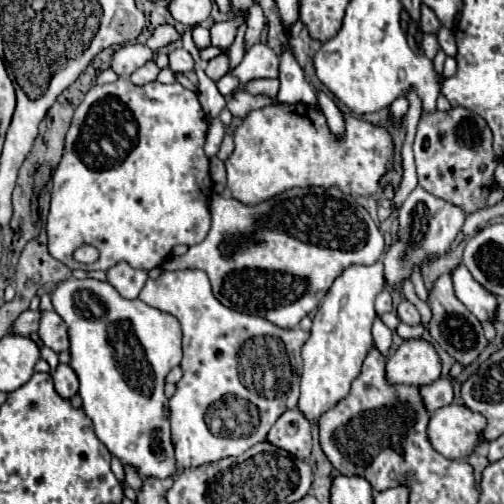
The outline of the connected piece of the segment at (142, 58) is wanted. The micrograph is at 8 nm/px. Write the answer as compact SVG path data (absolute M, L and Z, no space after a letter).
M127 44L123 48L119 48L113 58L111 58L111 70L117 76L129 78L137 68L141 68L143 64L147 64L149 60L153 60L153 50L149 50L145 44Z

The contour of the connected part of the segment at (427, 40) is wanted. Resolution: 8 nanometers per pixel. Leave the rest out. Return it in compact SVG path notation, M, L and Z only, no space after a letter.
M423 34L421 46L423 46L423 54L425 54L427 58L431 58L431 60L433 60L433 56L435 56L435 54L437 54L437 50L439 50L437 34Z

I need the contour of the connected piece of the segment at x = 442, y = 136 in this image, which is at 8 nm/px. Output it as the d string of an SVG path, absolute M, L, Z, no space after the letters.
M465 108L423 114L417 126L413 152L419 186L451 204L461 206L467 214L485 206L485 198L495 186L493 170L499 160L493 154L491 130L481 116Z

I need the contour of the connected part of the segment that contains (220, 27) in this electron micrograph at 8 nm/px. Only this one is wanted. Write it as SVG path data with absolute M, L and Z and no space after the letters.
M243 14L213 24L211 26L212 45L218 48L229 48L243 24L245 24L245 16Z

